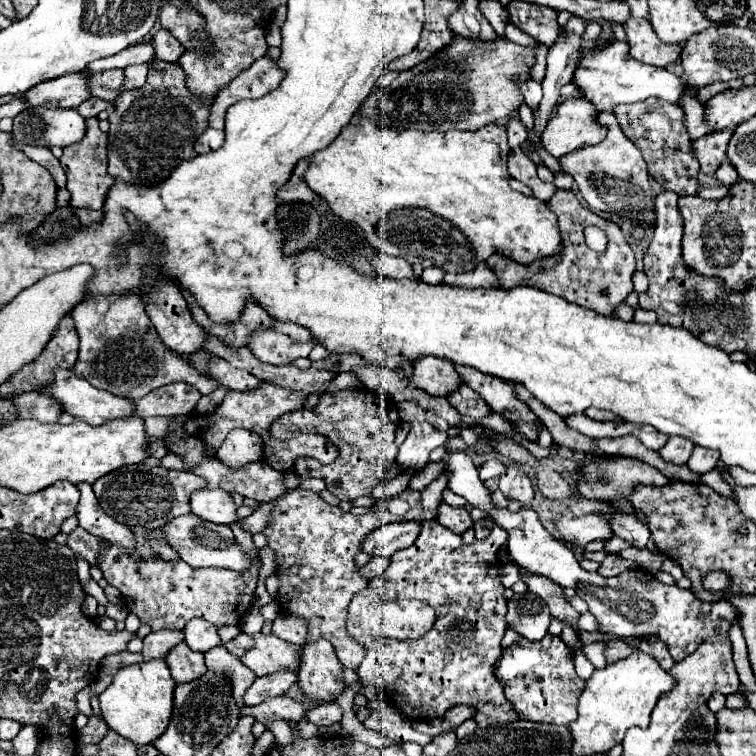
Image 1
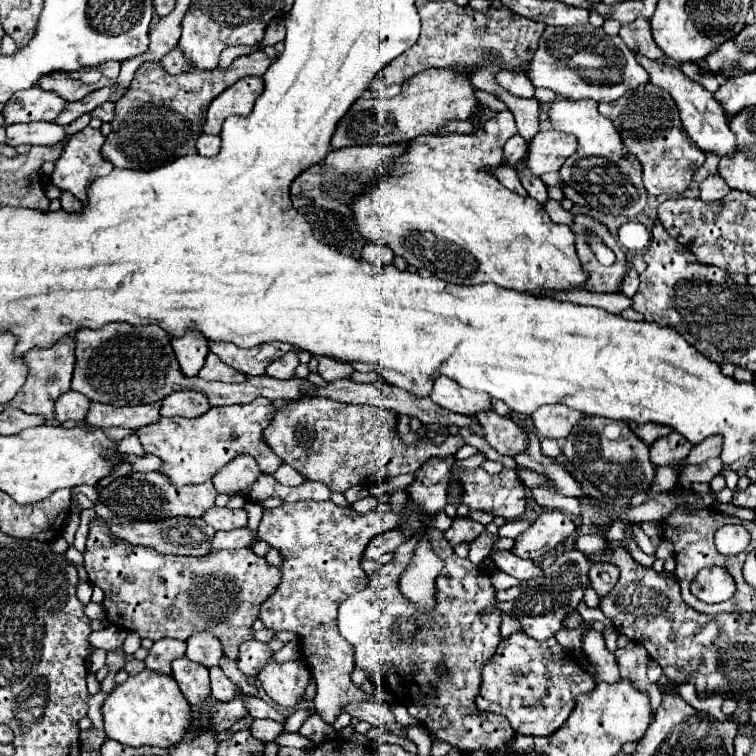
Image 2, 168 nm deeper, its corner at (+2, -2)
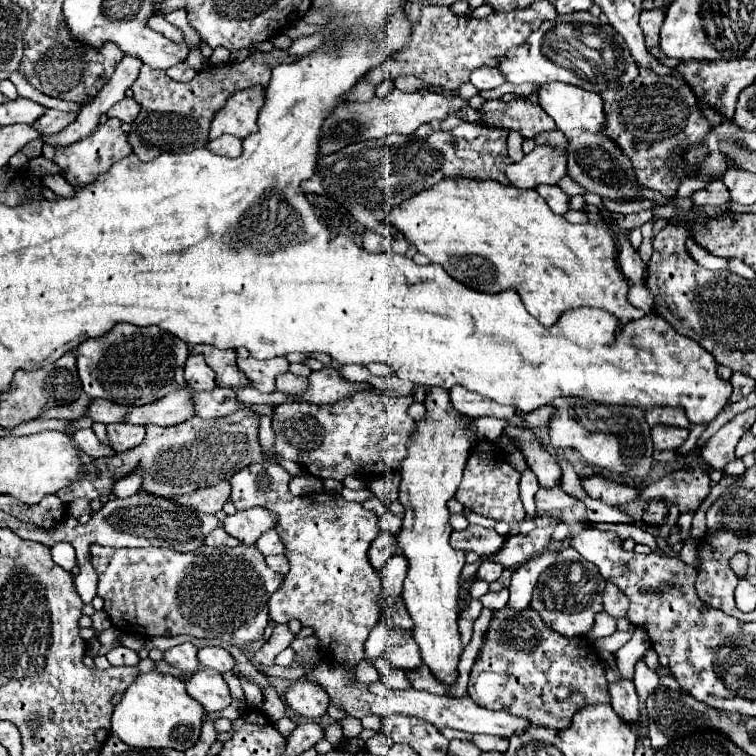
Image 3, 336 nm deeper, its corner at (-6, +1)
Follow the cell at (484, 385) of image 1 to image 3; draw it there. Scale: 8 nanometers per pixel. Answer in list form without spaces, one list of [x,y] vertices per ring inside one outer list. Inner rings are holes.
[[[597,475],[581,477],[581,485],[583,485],[583,491],[591,499],[599,499],[603,503],[617,505],[621,511],[629,513],[631,517],[641,515],[641,503],[637,501],[637,495],[639,495],[637,489],[631,489],[631,487],[607,481],[607,479],[597,477]]]

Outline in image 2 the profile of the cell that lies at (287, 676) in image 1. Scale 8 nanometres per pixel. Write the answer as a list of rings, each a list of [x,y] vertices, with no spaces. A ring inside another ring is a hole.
[[[235,698],[233,702],[225,702],[225,704],[219,702],[217,710],[213,710],[213,730],[217,730],[219,734],[231,728],[243,716],[247,716],[247,708],[239,698]]]

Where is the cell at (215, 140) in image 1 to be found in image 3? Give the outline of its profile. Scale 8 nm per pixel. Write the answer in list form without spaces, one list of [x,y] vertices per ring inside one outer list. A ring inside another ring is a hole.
[[[221,135],[221,137],[213,139],[213,141],[209,141],[207,147],[215,155],[227,155],[227,157],[241,155],[241,139],[233,137],[233,135]]]

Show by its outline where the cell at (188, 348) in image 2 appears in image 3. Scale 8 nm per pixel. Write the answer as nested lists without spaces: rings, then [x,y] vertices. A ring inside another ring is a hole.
[[[191,353],[185,363],[185,381],[193,389],[209,389],[215,387],[215,375],[213,369],[205,363],[205,357],[201,353]]]

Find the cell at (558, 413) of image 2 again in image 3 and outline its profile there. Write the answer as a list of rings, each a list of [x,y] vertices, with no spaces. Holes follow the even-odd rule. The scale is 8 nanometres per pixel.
[[[545,405],[545,407],[536,409],[533,413],[526,413],[522,425],[528,429],[535,427],[549,427],[551,417],[553,417],[551,413],[553,413],[553,407]]]

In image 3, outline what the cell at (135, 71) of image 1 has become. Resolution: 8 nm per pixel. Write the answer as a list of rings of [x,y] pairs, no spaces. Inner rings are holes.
[[[49,109],[45,115],[41,115],[41,119],[37,119],[37,123],[33,123],[33,127],[37,127],[43,135],[47,133],[57,133],[63,127],[67,127],[69,123],[73,123],[77,117],[75,111],[57,111],[57,109]]]

